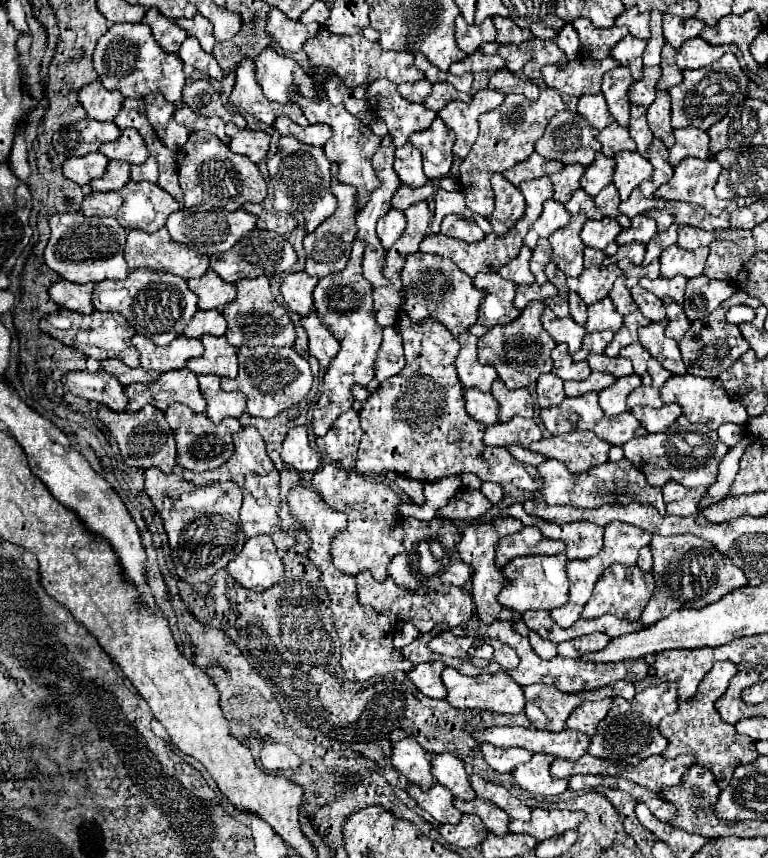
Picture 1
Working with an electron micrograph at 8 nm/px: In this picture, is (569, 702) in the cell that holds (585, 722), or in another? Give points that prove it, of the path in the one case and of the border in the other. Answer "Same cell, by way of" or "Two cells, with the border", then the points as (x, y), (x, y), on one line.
Two cells, with the border (566, 729), (566, 722), (568, 721), (570, 714), (572, 714), (572, 712), (578, 706), (581, 706), (586, 702), (600, 701), (604, 698), (613, 699)

